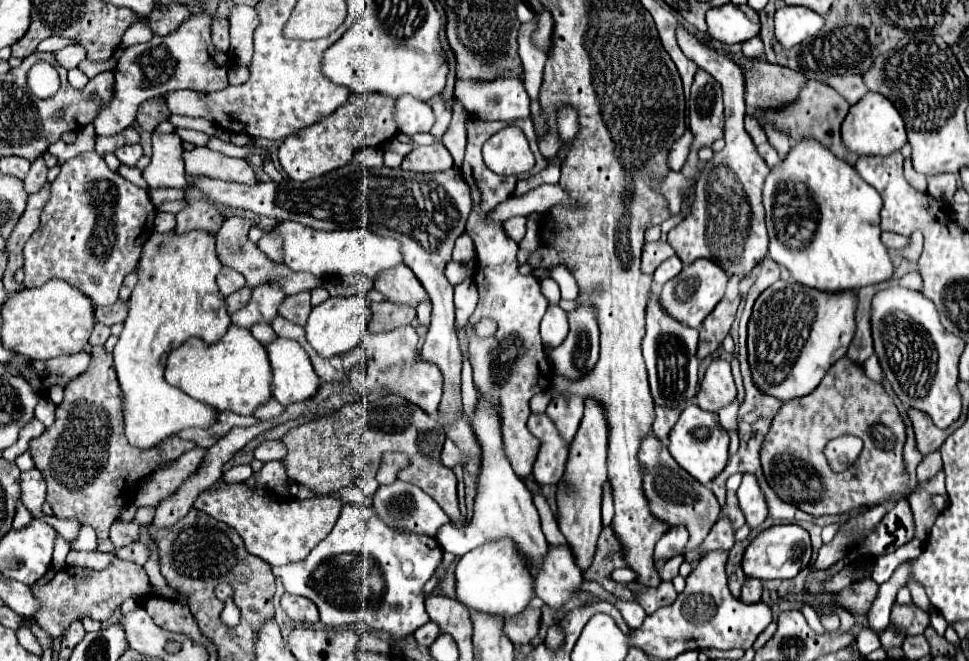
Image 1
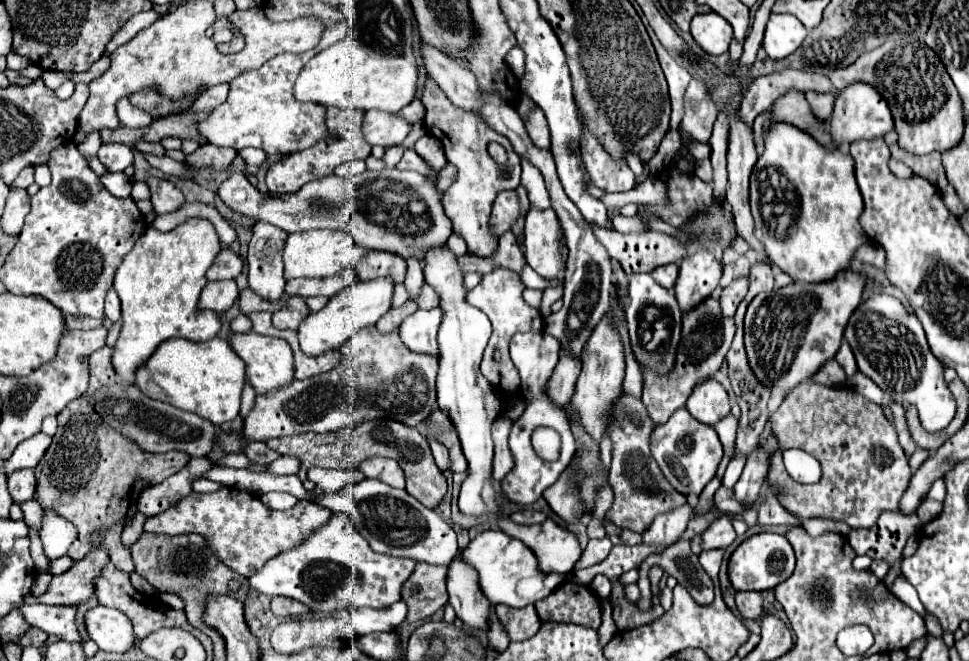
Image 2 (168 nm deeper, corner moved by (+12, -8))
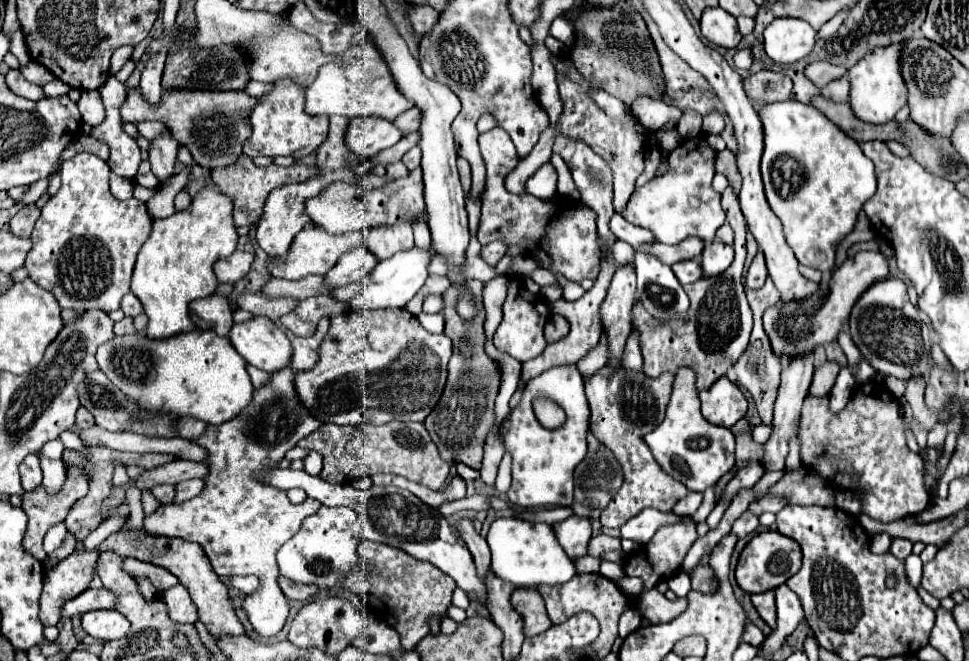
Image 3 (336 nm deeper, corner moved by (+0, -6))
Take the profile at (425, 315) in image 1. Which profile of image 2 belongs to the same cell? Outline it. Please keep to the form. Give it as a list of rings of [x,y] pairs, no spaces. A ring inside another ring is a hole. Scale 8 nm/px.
[[[408,258],[408,270],[406,270],[406,280],[404,280],[412,300],[418,296],[420,286],[424,284],[424,274],[422,274],[422,266],[416,258]]]

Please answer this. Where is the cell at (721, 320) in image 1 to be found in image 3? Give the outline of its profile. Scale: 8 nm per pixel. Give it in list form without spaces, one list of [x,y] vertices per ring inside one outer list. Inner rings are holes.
[[[758,252],[758,256],[754,258],[754,262],[750,264],[750,268],[748,268],[748,272],[746,272],[744,288],[746,288],[746,290],[762,288],[766,278],[768,278],[768,272],[766,272],[766,264],[764,264],[764,256],[762,256],[762,252]]]

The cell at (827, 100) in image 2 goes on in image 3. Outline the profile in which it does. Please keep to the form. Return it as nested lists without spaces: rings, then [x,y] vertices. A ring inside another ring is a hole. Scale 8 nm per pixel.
[[[844,76],[844,78],[828,82],[824,88],[820,88],[820,94],[836,104],[844,104],[848,102],[848,90],[850,90],[850,84],[848,84],[848,78]]]

